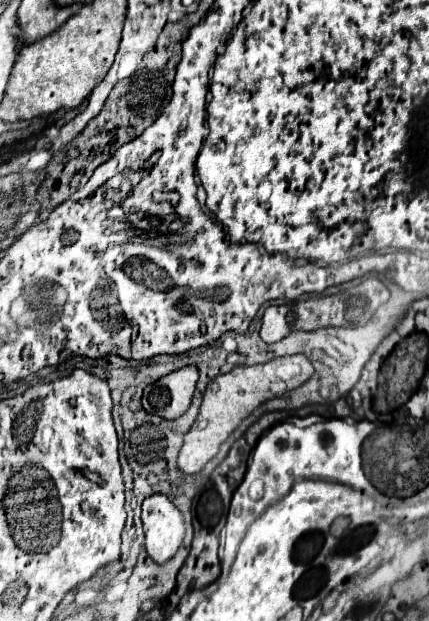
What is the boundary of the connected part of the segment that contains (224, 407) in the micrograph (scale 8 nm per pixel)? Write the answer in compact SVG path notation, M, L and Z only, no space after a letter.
M290 355L290 357L278 357L278 359L272 359L268 363L252 365L252 367L238 365L232 371L212 379L204 391L198 419L196 419L194 427L188 431L188 435L184 437L184 445L182 445L180 457L178 457L180 471L190 473L190 475L198 473L218 453L220 445L230 437L230 433L254 409L258 409L264 401L274 397L270 391L272 383L284 381L288 385L288 389L296 389L302 383L306 383L312 375L314 375L314 365L306 355Z

